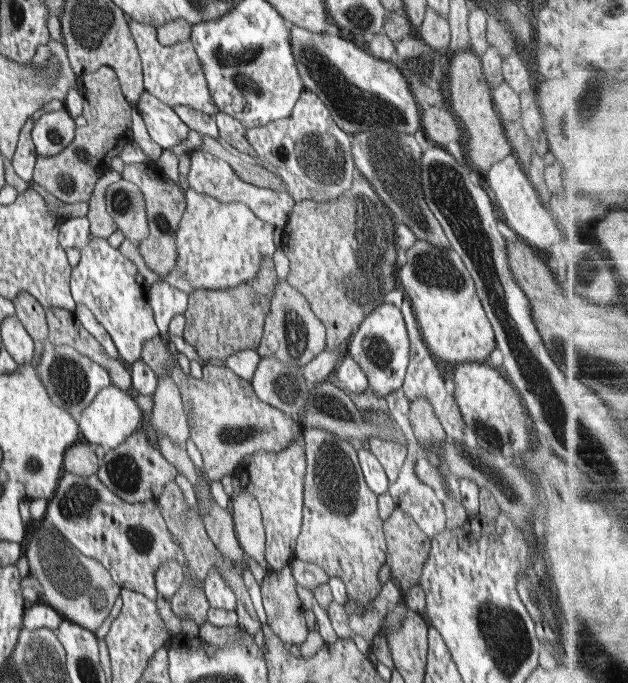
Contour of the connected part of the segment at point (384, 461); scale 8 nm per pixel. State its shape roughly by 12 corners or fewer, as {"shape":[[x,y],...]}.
{"shape":[[368,439],[390,481],[398,478],[407,456],[395,440]]}

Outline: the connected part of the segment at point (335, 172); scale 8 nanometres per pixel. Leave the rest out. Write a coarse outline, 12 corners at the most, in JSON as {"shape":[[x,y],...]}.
{"shape":[[311,90],[245,130],[295,202],[340,198],[351,136]]}

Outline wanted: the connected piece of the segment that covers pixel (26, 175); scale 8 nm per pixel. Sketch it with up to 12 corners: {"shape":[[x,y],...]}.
{"shape":[[32,117],[24,123],[10,160],[16,174],[28,183],[38,155],[31,137]]}

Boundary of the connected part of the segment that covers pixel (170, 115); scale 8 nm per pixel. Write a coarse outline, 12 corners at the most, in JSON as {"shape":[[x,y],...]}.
{"shape":[[145,90],[136,109],[162,149],[188,140],[189,126]]}

